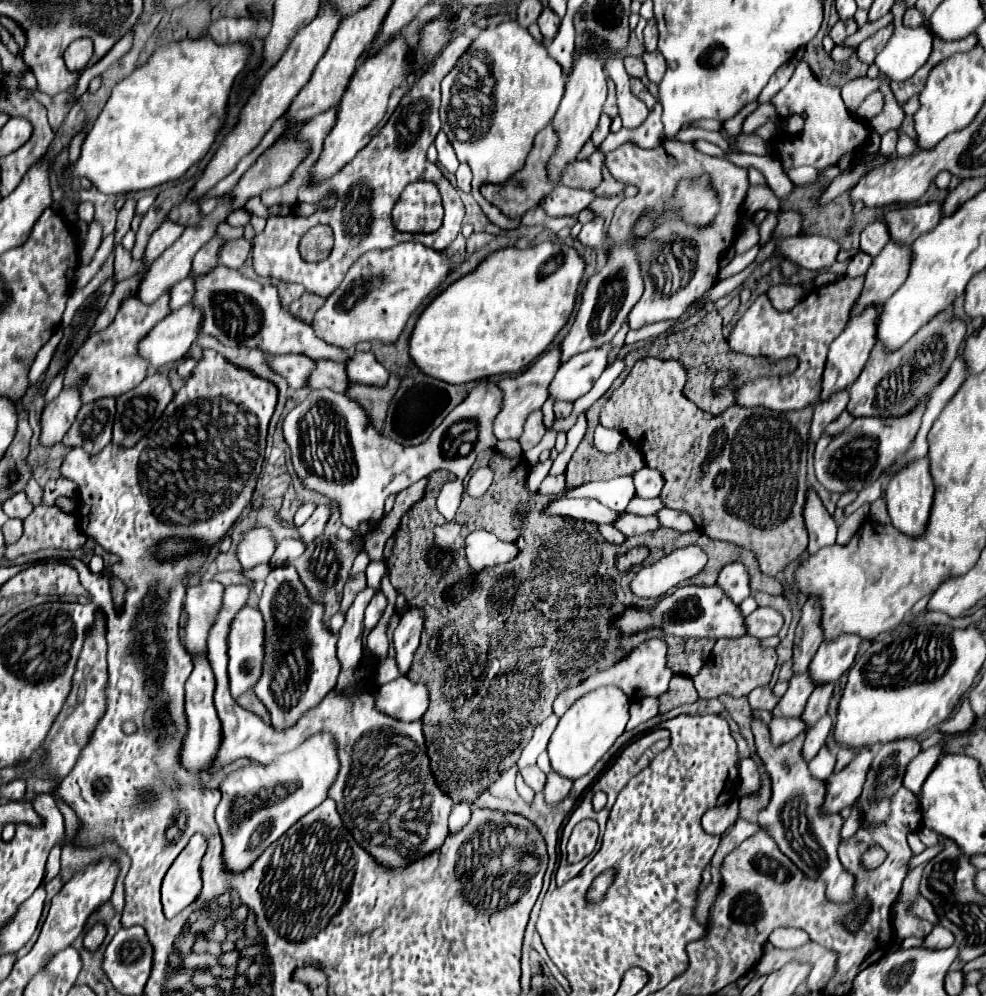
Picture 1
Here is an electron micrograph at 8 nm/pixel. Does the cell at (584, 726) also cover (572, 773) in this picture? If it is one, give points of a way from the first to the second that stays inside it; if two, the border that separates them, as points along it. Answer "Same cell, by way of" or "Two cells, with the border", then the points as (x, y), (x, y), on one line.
Same cell, by way of (576, 750)

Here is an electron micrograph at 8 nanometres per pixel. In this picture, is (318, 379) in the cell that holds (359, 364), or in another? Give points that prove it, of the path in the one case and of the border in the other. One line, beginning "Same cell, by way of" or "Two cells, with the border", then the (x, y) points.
Two cells, with the border (345, 362), (347, 367), (347, 376), (350, 382)

